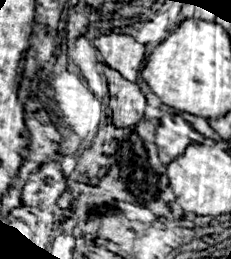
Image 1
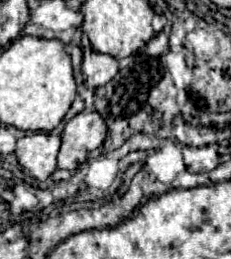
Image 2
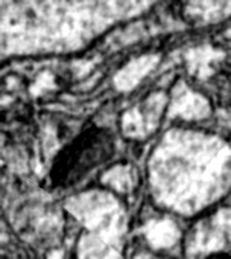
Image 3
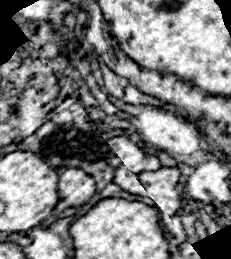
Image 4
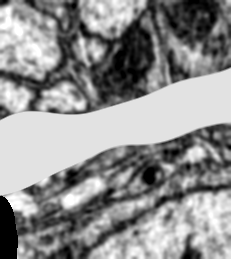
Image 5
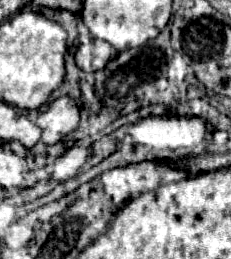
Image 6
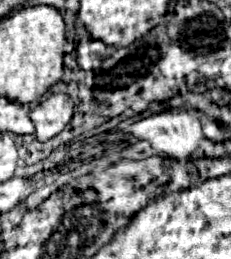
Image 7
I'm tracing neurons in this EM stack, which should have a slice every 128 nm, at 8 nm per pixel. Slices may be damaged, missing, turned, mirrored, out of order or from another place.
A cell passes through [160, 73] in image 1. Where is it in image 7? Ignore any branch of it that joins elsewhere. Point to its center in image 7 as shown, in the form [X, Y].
[22, 58]

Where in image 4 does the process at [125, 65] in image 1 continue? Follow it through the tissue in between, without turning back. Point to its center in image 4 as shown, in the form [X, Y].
[159, 191]

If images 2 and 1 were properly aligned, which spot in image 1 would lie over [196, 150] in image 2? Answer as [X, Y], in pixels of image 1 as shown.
[57, 194]

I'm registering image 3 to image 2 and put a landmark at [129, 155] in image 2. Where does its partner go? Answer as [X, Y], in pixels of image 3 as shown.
[88, 89]

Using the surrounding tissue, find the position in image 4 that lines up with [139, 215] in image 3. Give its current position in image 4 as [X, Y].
[57, 221]

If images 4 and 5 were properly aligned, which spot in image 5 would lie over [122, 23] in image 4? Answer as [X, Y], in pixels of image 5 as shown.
[192, 205]

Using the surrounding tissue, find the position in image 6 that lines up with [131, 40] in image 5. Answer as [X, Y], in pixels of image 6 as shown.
[145, 57]

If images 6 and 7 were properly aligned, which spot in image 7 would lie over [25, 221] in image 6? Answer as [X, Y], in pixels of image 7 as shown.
[20, 222]

